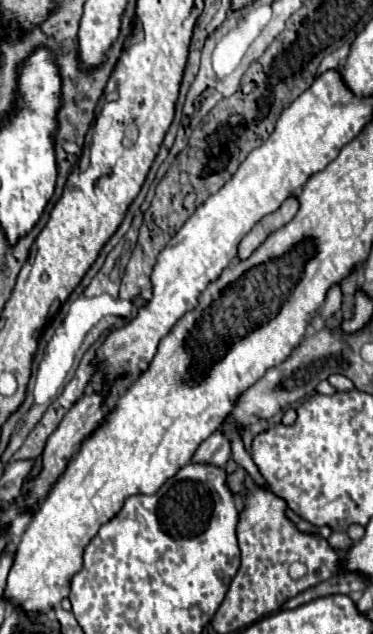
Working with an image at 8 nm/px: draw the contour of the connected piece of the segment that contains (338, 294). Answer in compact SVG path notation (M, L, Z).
M339 284L333 285L327 292L325 302L319 313L321 319L326 322L332 315L341 310L343 294Z

